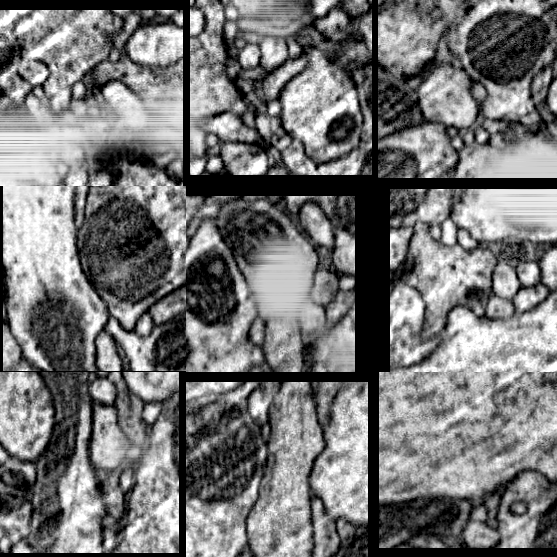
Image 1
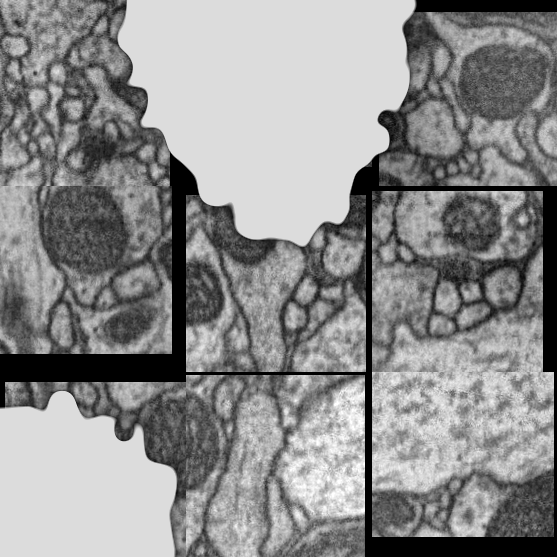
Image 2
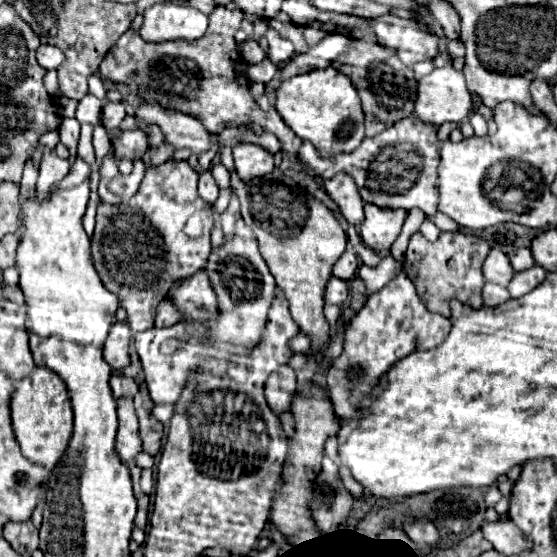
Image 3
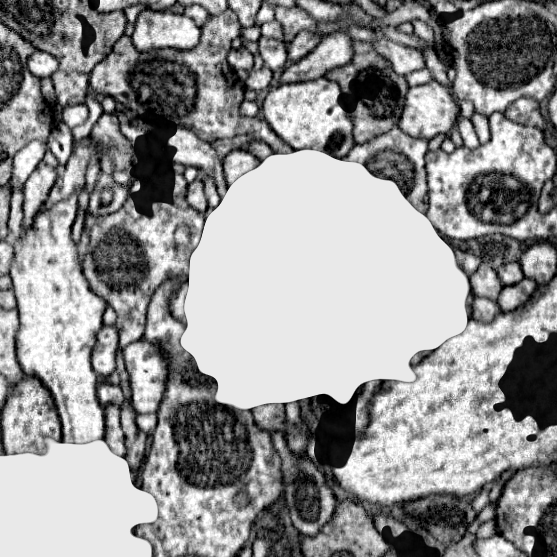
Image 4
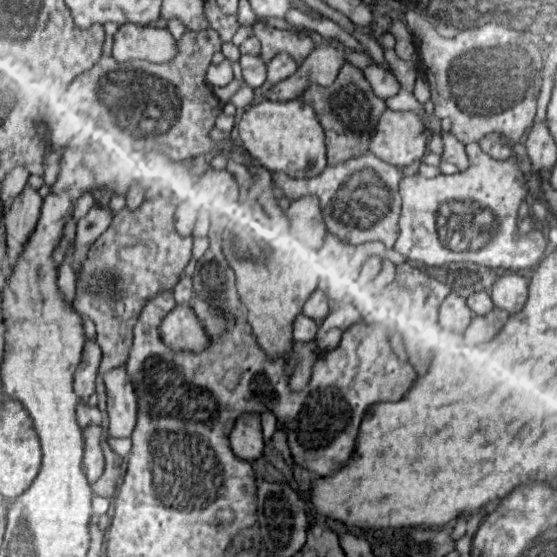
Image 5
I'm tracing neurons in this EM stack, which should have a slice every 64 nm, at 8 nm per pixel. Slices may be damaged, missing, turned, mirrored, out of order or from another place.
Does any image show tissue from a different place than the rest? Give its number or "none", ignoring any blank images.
none

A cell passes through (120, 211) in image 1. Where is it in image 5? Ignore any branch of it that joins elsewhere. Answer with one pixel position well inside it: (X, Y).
(141, 254)

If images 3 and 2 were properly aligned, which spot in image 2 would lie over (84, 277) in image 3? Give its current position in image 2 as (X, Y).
(34, 252)

